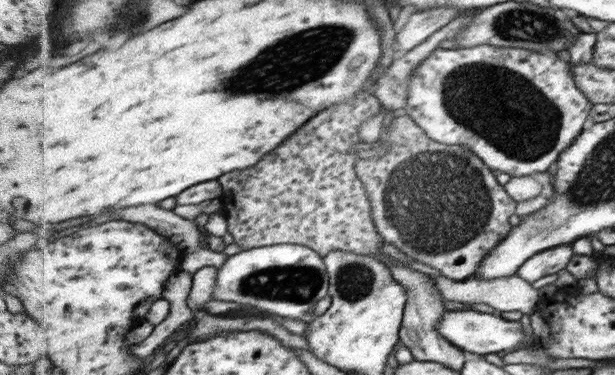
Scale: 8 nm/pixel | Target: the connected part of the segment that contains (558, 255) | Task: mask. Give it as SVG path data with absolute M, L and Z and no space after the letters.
M571 243L546 249L523 263L515 275L533 284L542 277L562 272L574 255Z

